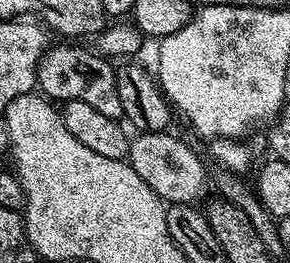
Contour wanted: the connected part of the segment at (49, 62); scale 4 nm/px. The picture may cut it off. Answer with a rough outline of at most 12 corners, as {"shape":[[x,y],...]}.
{"shape":[[74,43],[47,48],[36,85],[122,117],[116,69]]}

